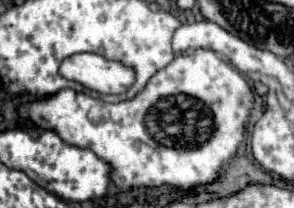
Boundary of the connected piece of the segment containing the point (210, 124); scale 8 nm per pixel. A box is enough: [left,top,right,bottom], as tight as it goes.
[20,49,254,189]

